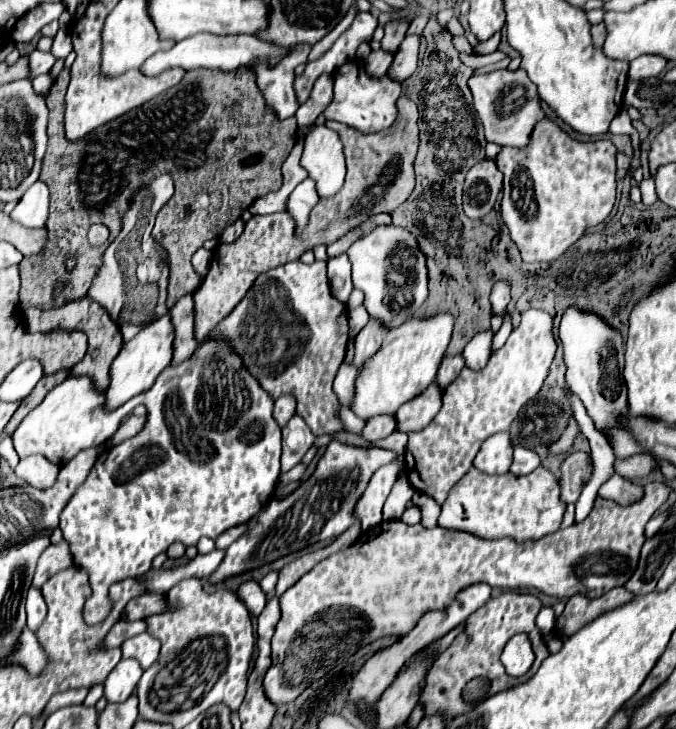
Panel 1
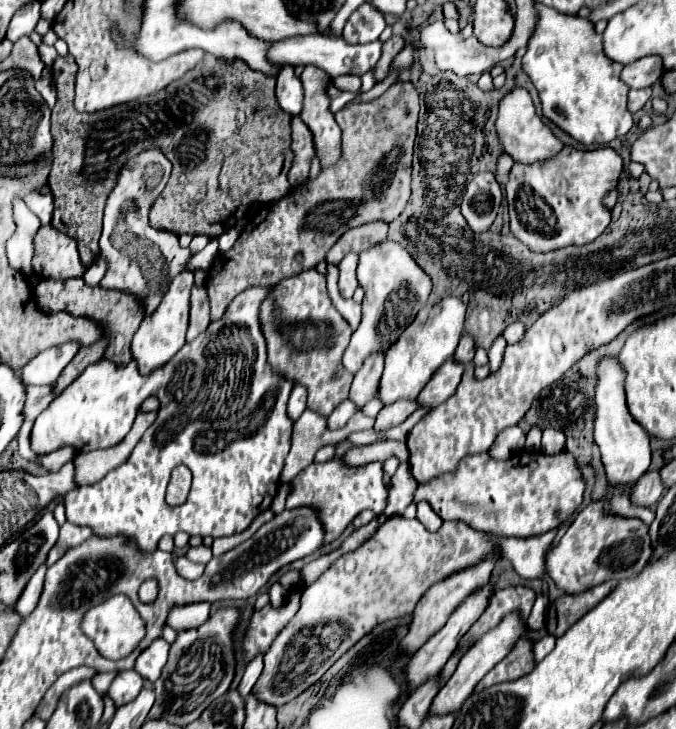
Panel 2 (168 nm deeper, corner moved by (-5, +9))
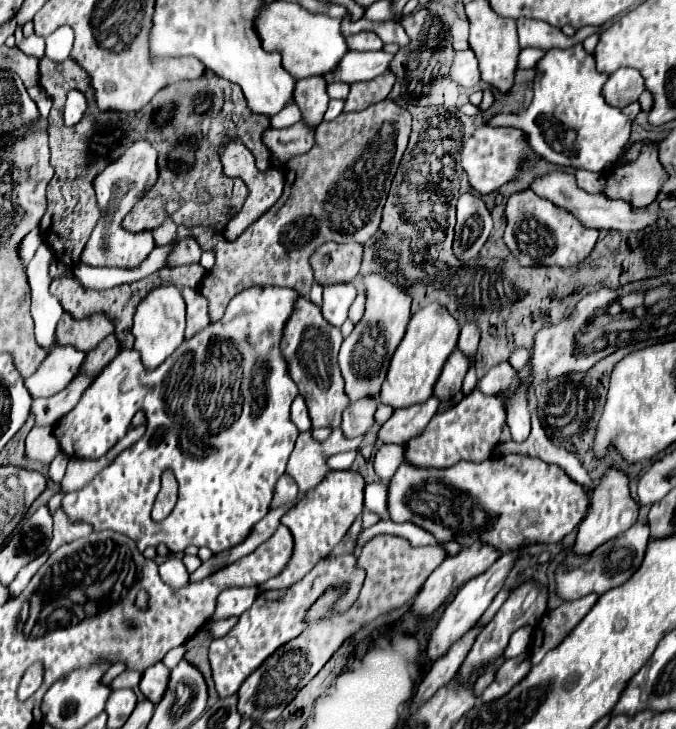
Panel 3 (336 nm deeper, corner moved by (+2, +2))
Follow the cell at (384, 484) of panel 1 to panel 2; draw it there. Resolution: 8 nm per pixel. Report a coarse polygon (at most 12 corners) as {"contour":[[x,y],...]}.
{"contour":[[310,464],[286,508],[308,506],[336,540],[362,510],[384,512],[382,464]]}

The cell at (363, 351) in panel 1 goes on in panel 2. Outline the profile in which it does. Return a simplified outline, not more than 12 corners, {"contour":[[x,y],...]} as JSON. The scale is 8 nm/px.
{"contour":[[384,354],[354,376],[350,400],[362,410],[378,396]]}

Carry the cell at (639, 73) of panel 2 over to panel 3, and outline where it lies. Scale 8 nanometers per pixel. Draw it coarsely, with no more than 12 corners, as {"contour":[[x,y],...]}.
{"contour":[[617,69],[603,87],[605,101],[619,109],[645,91],[643,75]]}

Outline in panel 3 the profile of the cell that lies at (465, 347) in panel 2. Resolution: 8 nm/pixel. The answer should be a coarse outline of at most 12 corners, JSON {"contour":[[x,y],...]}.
{"contour":[[465,323],[457,341],[457,349],[475,359],[479,345],[479,329]]}

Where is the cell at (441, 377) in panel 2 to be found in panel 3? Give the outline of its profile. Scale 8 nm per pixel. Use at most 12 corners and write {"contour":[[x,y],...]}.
{"contour":[[455,349],[447,359],[433,395],[439,401],[461,391],[471,361]]}

